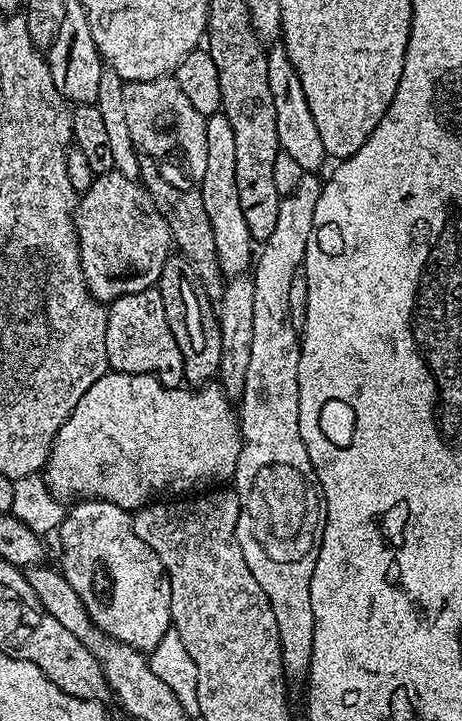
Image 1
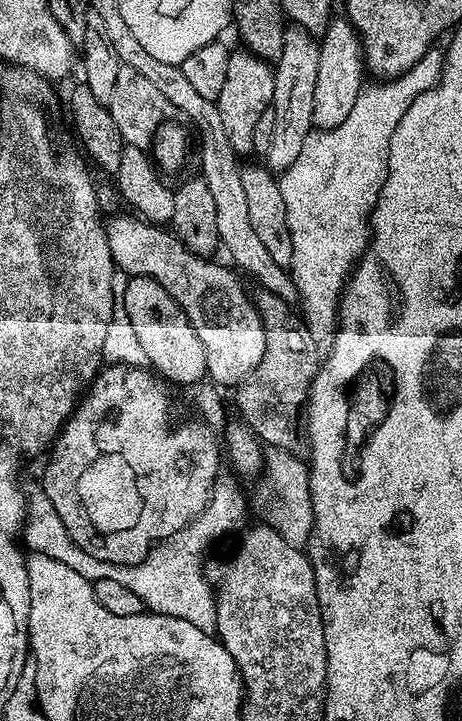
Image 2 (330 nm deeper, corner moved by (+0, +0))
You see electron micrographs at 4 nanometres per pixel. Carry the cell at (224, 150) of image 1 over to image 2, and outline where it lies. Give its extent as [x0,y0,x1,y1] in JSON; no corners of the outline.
[215,46,276,158]

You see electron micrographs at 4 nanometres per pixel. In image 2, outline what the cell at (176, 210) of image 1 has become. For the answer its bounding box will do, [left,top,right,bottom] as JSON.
[235,301,322,449]

